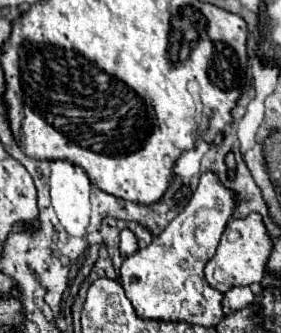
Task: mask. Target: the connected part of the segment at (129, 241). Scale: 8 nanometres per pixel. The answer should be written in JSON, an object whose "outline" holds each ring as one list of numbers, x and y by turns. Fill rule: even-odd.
{"outline":[[128,227,120,231,120,251,122,251,124,259,138,251,138,239,136,239,136,235]]}

